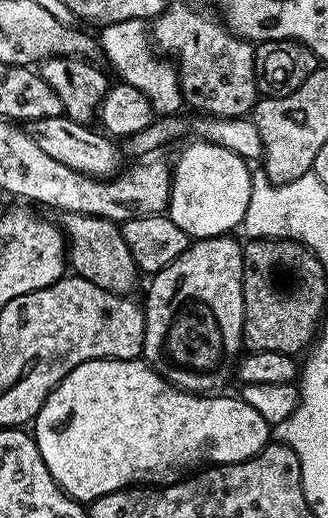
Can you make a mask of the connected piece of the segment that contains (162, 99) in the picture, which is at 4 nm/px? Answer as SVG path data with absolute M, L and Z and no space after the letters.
M144 19L117 20L117 24L102 27L98 31L97 37L102 57L107 57L108 64L119 73L118 77L122 81L137 88L137 92L145 92L145 96L151 102L151 109L156 115L178 114L184 109L185 103L183 90L179 87L178 69L157 53L149 33L148 23Z

